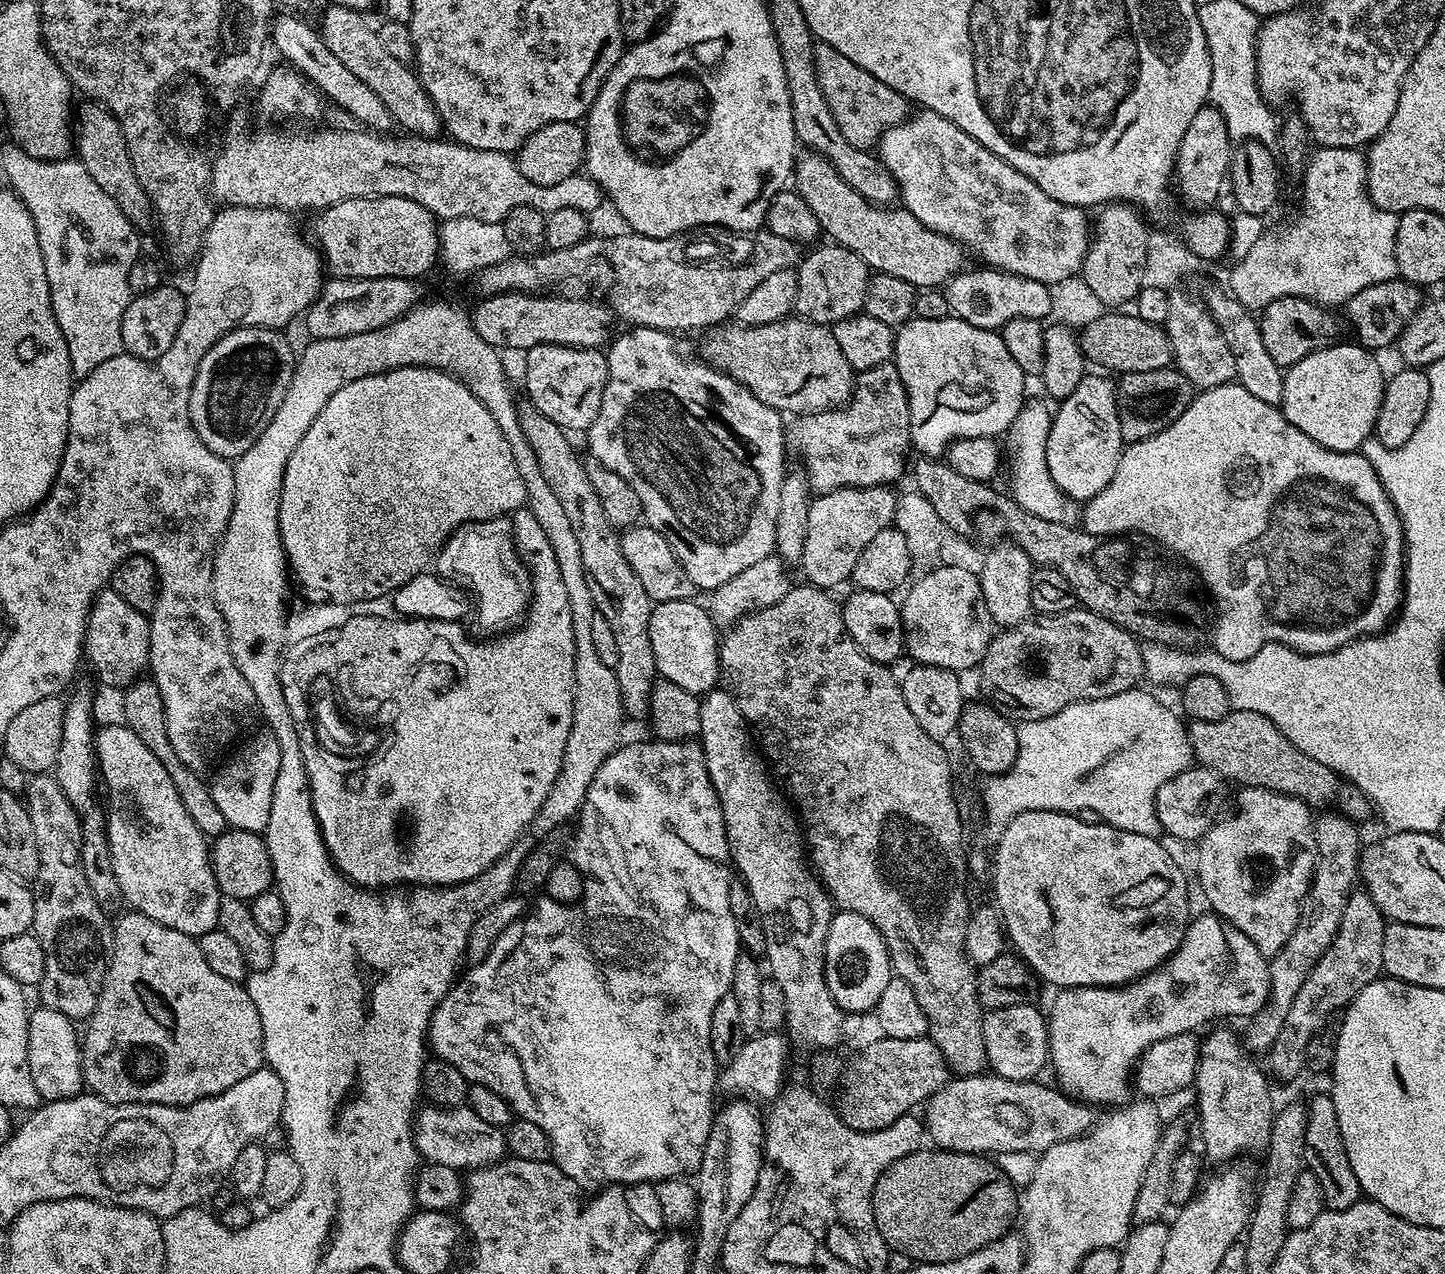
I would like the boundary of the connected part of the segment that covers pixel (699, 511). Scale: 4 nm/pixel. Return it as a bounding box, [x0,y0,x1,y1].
[586,326,786,590]

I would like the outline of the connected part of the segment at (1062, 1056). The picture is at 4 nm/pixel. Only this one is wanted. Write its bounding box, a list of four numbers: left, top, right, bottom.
[1047,914,1270,1106]

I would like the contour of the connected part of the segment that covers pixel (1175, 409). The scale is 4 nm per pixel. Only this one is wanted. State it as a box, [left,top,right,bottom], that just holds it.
[1115,366,1194,445]

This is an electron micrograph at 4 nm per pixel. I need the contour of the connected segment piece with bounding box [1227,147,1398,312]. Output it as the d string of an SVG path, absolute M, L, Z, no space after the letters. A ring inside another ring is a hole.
M1317 147L1315 151L1309 155L1306 165L1303 167L1304 172L1304 189L1300 192L1300 213L1296 216L1293 224L1284 224L1281 228L1269 227L1264 231L1258 242L1247 251L1246 256L1237 259L1232 265L1232 273L1228 276L1227 287L1230 289L1231 295L1235 296L1238 302L1242 302L1242 306L1246 306L1251 312L1261 311L1270 302L1274 302L1274 298L1286 298L1287 296L1297 296L1303 300L1313 300L1315 304L1321 306L1343 306L1347 304L1350 298L1354 298L1354 294L1358 294L1358 290L1366 290L1366 286L1374 286L1378 282L1386 282L1387 280L1397 279L1396 271L1396 255L1394 254L1394 242L1398 238L1398 216L1397 213L1387 212L1378 206L1374 206L1374 202L1368 197L1368 161L1365 153L1358 148L1321 148Z

